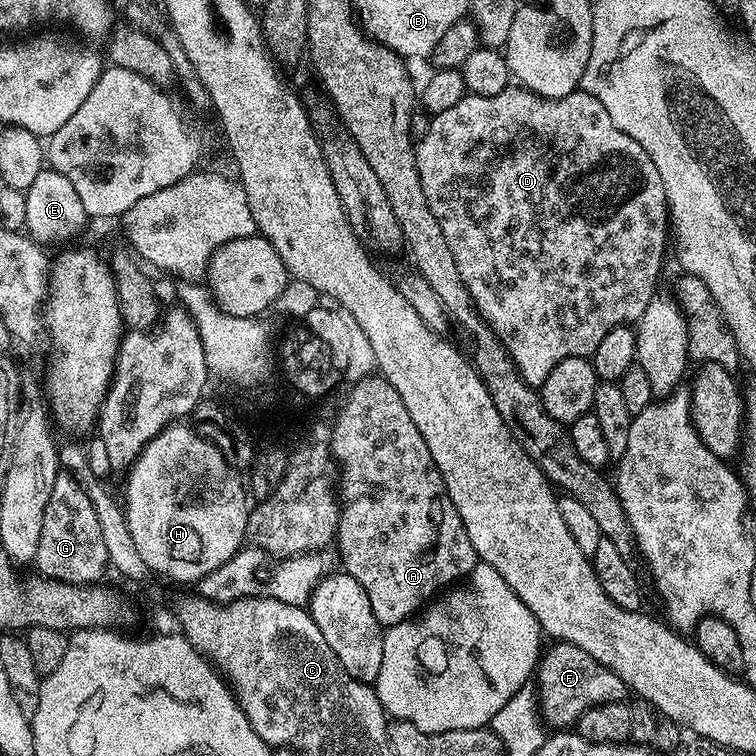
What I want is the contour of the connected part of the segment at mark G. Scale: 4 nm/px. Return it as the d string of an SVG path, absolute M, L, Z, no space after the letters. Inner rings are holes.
M61 474L54 482L54 494L46 502L46 518L42 518L42 538L38 538L38 554L34 561L45 580L62 584L96 584L110 565L101 527L94 505L72 475Z

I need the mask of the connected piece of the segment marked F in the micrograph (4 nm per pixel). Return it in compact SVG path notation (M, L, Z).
M556 642L551 645L553 648L543 653L538 665L538 680L540 676L540 688L538 687L538 703L545 725L556 730L568 730L579 725L584 712L590 710L595 704L618 704L629 699L630 689L614 670L602 666L598 658L590 658L586 650L578 650L578 646Z

